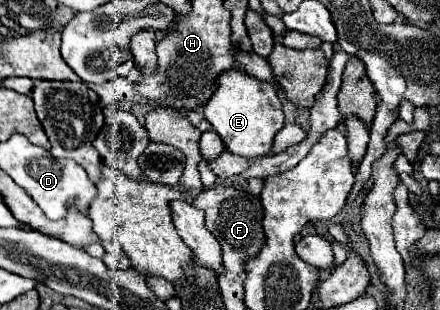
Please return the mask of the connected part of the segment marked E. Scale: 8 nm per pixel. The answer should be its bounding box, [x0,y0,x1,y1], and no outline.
[204,71,284,159]

